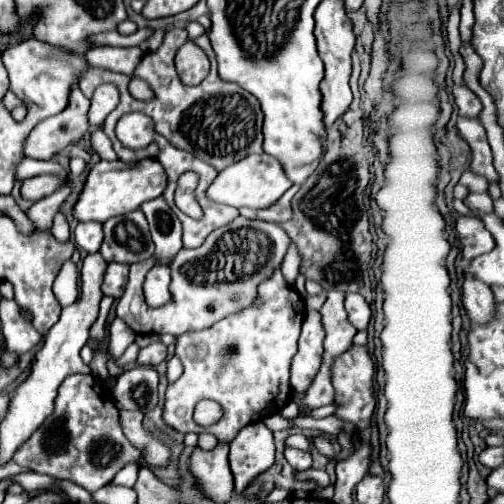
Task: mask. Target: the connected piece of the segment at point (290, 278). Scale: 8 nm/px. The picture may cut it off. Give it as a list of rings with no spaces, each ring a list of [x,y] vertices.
[[[290,244],[290,250],[288,250],[288,254],[286,254],[286,260],[282,262],[282,274],[286,276],[286,282],[292,286],[294,284],[294,280],[298,278],[298,254],[296,254],[298,250],[296,250],[296,246],[294,244]]]

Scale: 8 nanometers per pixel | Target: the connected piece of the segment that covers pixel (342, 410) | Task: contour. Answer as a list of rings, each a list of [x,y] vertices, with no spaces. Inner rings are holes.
[[[352,346],[348,352],[340,354],[338,360],[334,360],[332,366],[332,384],[336,390],[336,416],[346,420],[348,424],[354,424],[358,430],[370,428],[370,418],[376,406],[376,400],[372,396],[372,376],[374,376],[374,364],[368,356],[368,350],[364,346]]]

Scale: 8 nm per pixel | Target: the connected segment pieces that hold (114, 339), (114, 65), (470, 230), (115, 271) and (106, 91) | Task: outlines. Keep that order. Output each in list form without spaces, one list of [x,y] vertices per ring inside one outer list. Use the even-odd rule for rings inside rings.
[[[114,318],[110,324],[110,340],[108,340],[108,352],[112,354],[112,358],[120,358],[124,350],[134,342],[134,338],[136,338],[134,330],[128,328],[124,320]]]
[[[92,46],[90,52],[84,54],[90,66],[106,68],[112,72],[120,72],[132,76],[134,68],[142,60],[142,48],[112,48],[112,46]]]
[[[460,216],[458,222],[456,222],[456,230],[458,230],[458,236],[460,236],[464,262],[470,262],[476,256],[494,250],[494,238],[478,218]]]
[[[110,262],[108,268],[106,268],[102,292],[104,292],[106,296],[120,298],[122,292],[124,292],[126,280],[128,280],[128,264],[116,264],[116,262]]]
[[[102,84],[96,88],[94,96],[92,96],[92,106],[88,112],[88,120],[90,126],[102,126],[108,112],[114,110],[114,106],[118,104],[118,90],[112,84]]]

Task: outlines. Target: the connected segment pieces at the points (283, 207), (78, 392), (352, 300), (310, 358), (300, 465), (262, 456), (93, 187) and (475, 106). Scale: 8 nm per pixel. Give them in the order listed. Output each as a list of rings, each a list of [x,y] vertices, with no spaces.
[[[292,185],[290,190],[282,196],[282,200],[278,200],[278,204],[274,204],[274,208],[264,208],[264,210],[258,210],[258,218],[264,220],[264,222],[274,222],[274,224],[282,224],[286,220],[290,220],[292,216],[292,210],[290,210],[290,200],[292,196],[300,189],[299,185]]]
[[[70,374],[58,388],[52,416],[14,452],[14,462],[38,474],[70,480],[94,492],[94,480],[112,480],[126,462],[138,462],[140,458],[140,450],[124,436],[118,416],[120,410],[112,402],[110,390],[102,386],[102,380],[96,376]]]
[[[346,294],[346,312],[348,312],[348,320],[352,322],[352,326],[356,330],[366,330],[368,322],[370,322],[370,306],[368,302],[360,296],[360,294]]]
[[[308,312],[304,318],[302,334],[300,334],[300,348],[298,356],[292,360],[292,380],[294,392],[306,390],[316,376],[316,370],[320,366],[320,354],[322,354],[322,340],[324,340],[324,328],[320,322],[318,312]]]
[[[286,448],[284,452],[288,464],[298,470],[298,472],[306,472],[312,468],[312,456],[310,452],[302,452],[302,450],[294,450],[294,448]]]
[[[262,420],[242,428],[230,442],[230,468],[234,474],[236,494],[244,492],[272,464],[274,434]]]
[[[156,158],[138,160],[128,168],[116,168],[116,166],[118,166],[116,162],[108,162],[108,160],[100,160],[96,166],[92,166],[84,192],[80,194],[74,206],[74,216],[80,222],[88,222],[88,220],[106,222],[112,216],[120,216],[140,208],[140,204],[160,196],[166,188],[166,172]]]
[[[454,86],[454,100],[458,104],[458,112],[466,118],[478,118],[478,112],[482,110],[482,102],[478,96],[468,90],[466,86]]]

